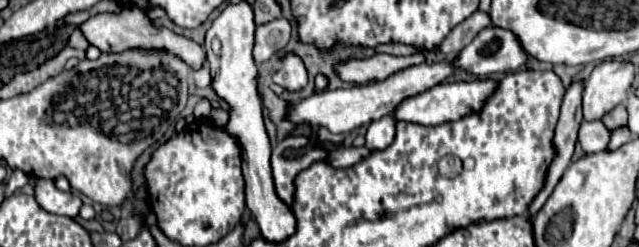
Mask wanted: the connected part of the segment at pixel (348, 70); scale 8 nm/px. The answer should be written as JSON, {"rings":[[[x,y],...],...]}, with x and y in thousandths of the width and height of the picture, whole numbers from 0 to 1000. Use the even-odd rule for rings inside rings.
{"rings":[[[649,215],[649,223],[637,223],[637,231],[618,231],[618,223],[584,223],[577,239],[552,239],[543,255],[531,255],[527,263],[527,296],[537,328],[543,336],[559,336],[559,344],[571,344],[571,336],[584,336],[584,328],[599,328],[609,304],[656,263],[665,247],[662,215]]]}

